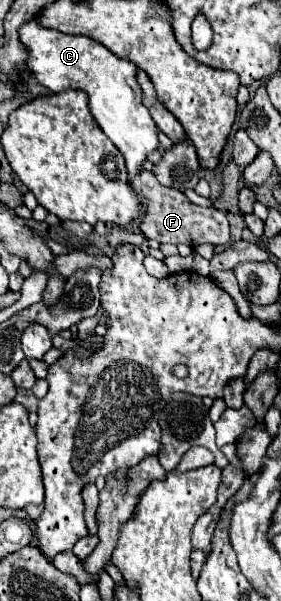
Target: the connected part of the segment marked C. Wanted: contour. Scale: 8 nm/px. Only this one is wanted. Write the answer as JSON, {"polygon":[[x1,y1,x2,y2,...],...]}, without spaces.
{"polygon":[[35,18,19,28,19,40,29,52,25,64,39,80,39,84,49,88,51,92,63,92,67,88,79,88,87,92,89,108,95,122,125,156,129,178,133,180,135,174,141,170,143,160,147,160,147,154,157,150,159,144,157,126,149,110,141,102,141,90,135,80,137,68,129,60,121,60,115,54,111,54,93,38,43,28]]}

